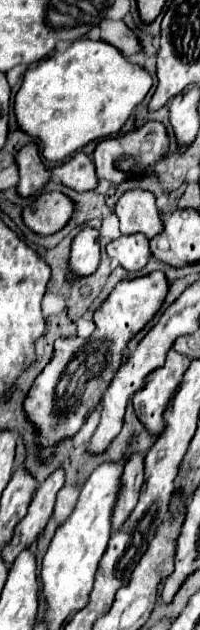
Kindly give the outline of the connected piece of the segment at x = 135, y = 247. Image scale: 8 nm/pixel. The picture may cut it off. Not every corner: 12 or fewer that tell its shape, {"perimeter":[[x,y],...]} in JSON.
{"perimeter":[[142,233],[122,235],[106,253],[126,271],[140,271],[152,257]]}

